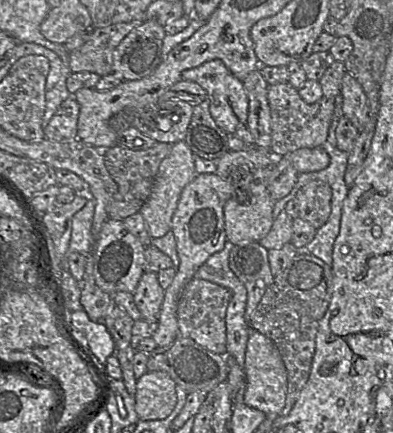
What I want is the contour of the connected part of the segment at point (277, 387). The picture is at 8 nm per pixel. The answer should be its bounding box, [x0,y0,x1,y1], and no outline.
[243,330,287,415]

